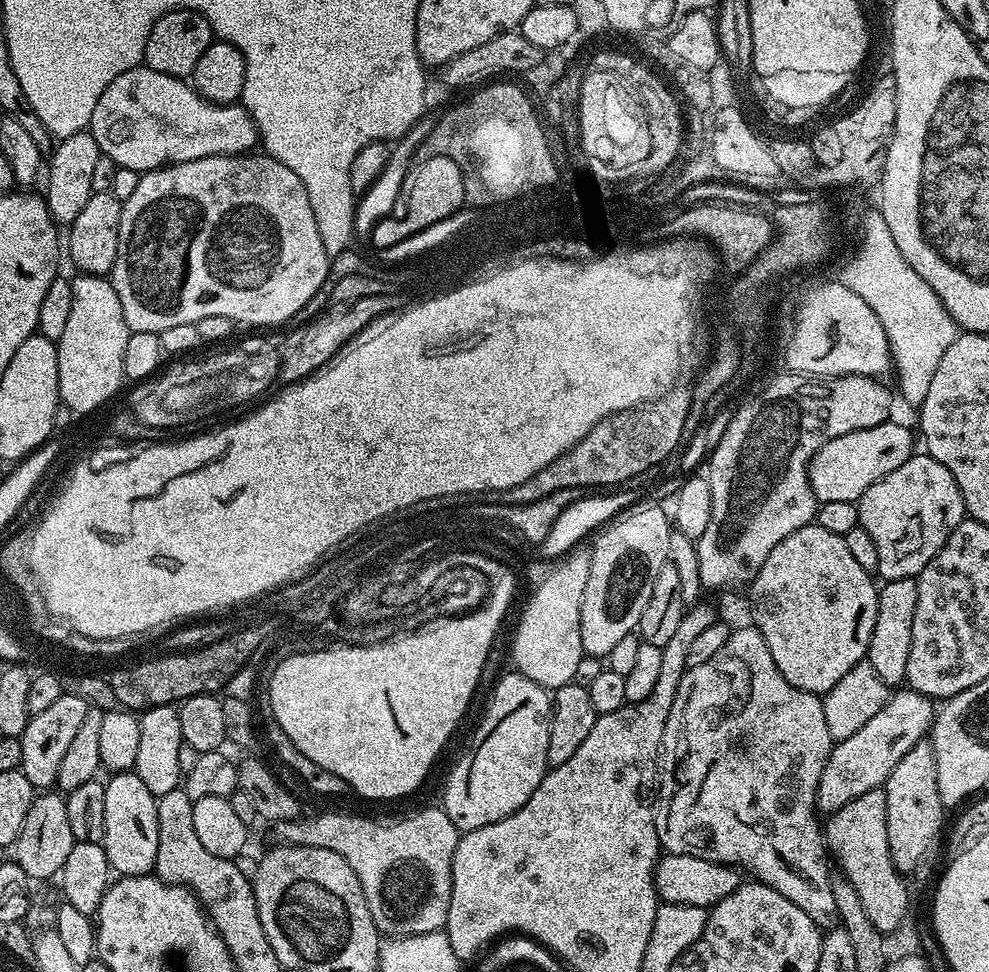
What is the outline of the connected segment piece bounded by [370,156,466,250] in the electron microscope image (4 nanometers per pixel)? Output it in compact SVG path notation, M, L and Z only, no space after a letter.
M431 156L425 160L413 163L404 178L402 191L404 213L401 216L391 214L377 222L370 237L370 244L373 244L376 250L394 247L396 243L402 242L403 239L408 239L412 235L418 234L419 231L426 230L428 226L442 222L443 219L459 213L463 209L460 207L464 204L464 176L466 177L465 169L460 168L458 162L454 162L449 156Z

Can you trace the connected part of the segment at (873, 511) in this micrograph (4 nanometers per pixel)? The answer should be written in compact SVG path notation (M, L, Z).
M914 454L898 470L890 470L886 478L874 482L860 495L859 527L874 538L878 549L878 576L881 581L910 580L942 550L946 538L965 520L962 494L954 474L927 454Z

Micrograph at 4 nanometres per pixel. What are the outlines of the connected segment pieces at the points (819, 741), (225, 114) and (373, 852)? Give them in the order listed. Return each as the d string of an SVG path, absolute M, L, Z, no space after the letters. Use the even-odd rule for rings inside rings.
M754 626L747 627L748 628L740 628L737 632L736 629L729 631L728 641L722 646L722 650L718 650L718 654L714 654L714 658L708 659L707 662L698 662L698 666L694 666L693 668L685 667L682 682L678 682L678 692L674 694L674 702L670 706L670 714L664 723L664 733L662 734L662 742L660 743L660 758L658 761L658 795L654 800L654 823L656 825L656 833L660 839L661 849L663 849L665 853L673 852L674 854L690 854L694 858L706 858L710 862L729 865L744 874L749 872L749 874L752 875L749 877L755 878L759 883L770 886L774 890L778 890L778 894L790 898L790 902L794 902L794 906L798 906L802 910L806 910L806 914L810 914L810 918L820 929L827 930L829 928L837 927L838 919L836 915L834 895L831 890L833 875L831 873L828 874L828 864L830 868L830 853L826 847L821 821L816 821L816 816L818 817L818 809L816 807L818 786L820 785L820 779L822 778L822 770L826 766L828 755L832 753L832 745L834 743L832 735L830 734L830 726L826 726L824 702L815 692L798 690L798 686L790 686L790 682L786 682L786 678L782 678L782 670L778 670L778 666L774 666L774 658L770 658L770 646L766 646L766 638L762 638L762 634Z
M147 66L131 68L126 70L126 74L118 74L118 78L114 78L114 82L102 90L102 98L98 98L98 106L94 106L90 131L103 155L109 156L117 166L141 174L169 164L194 162L198 158L248 154L258 144L256 124L243 103L211 104L196 93L187 79L158 74L158 70L150 70Z
M443 807L420 808L417 812L408 812L405 816L384 816L379 820L376 816L355 816L352 812L324 812L321 816L312 816L309 820L298 818L275 825L276 832L281 841L290 844L301 844L311 848L329 848L334 854L342 854L346 862L350 862L350 870L358 874L358 882L362 882L362 894L366 894L368 909L372 915L372 921L376 923L376 929L385 937L395 938L398 936L415 936L418 932L438 932L447 925L448 911L450 910L450 894L452 893L452 863L454 862L454 850L458 846L462 833L456 829L454 822L450 822Z

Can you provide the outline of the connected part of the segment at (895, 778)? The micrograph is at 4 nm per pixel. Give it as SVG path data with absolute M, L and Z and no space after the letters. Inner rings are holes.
M921 742L908 751L894 766L883 786L886 794L886 838L890 842L890 858L902 874L909 874L924 860L928 847L940 836L946 809L938 794L938 770L931 743Z

